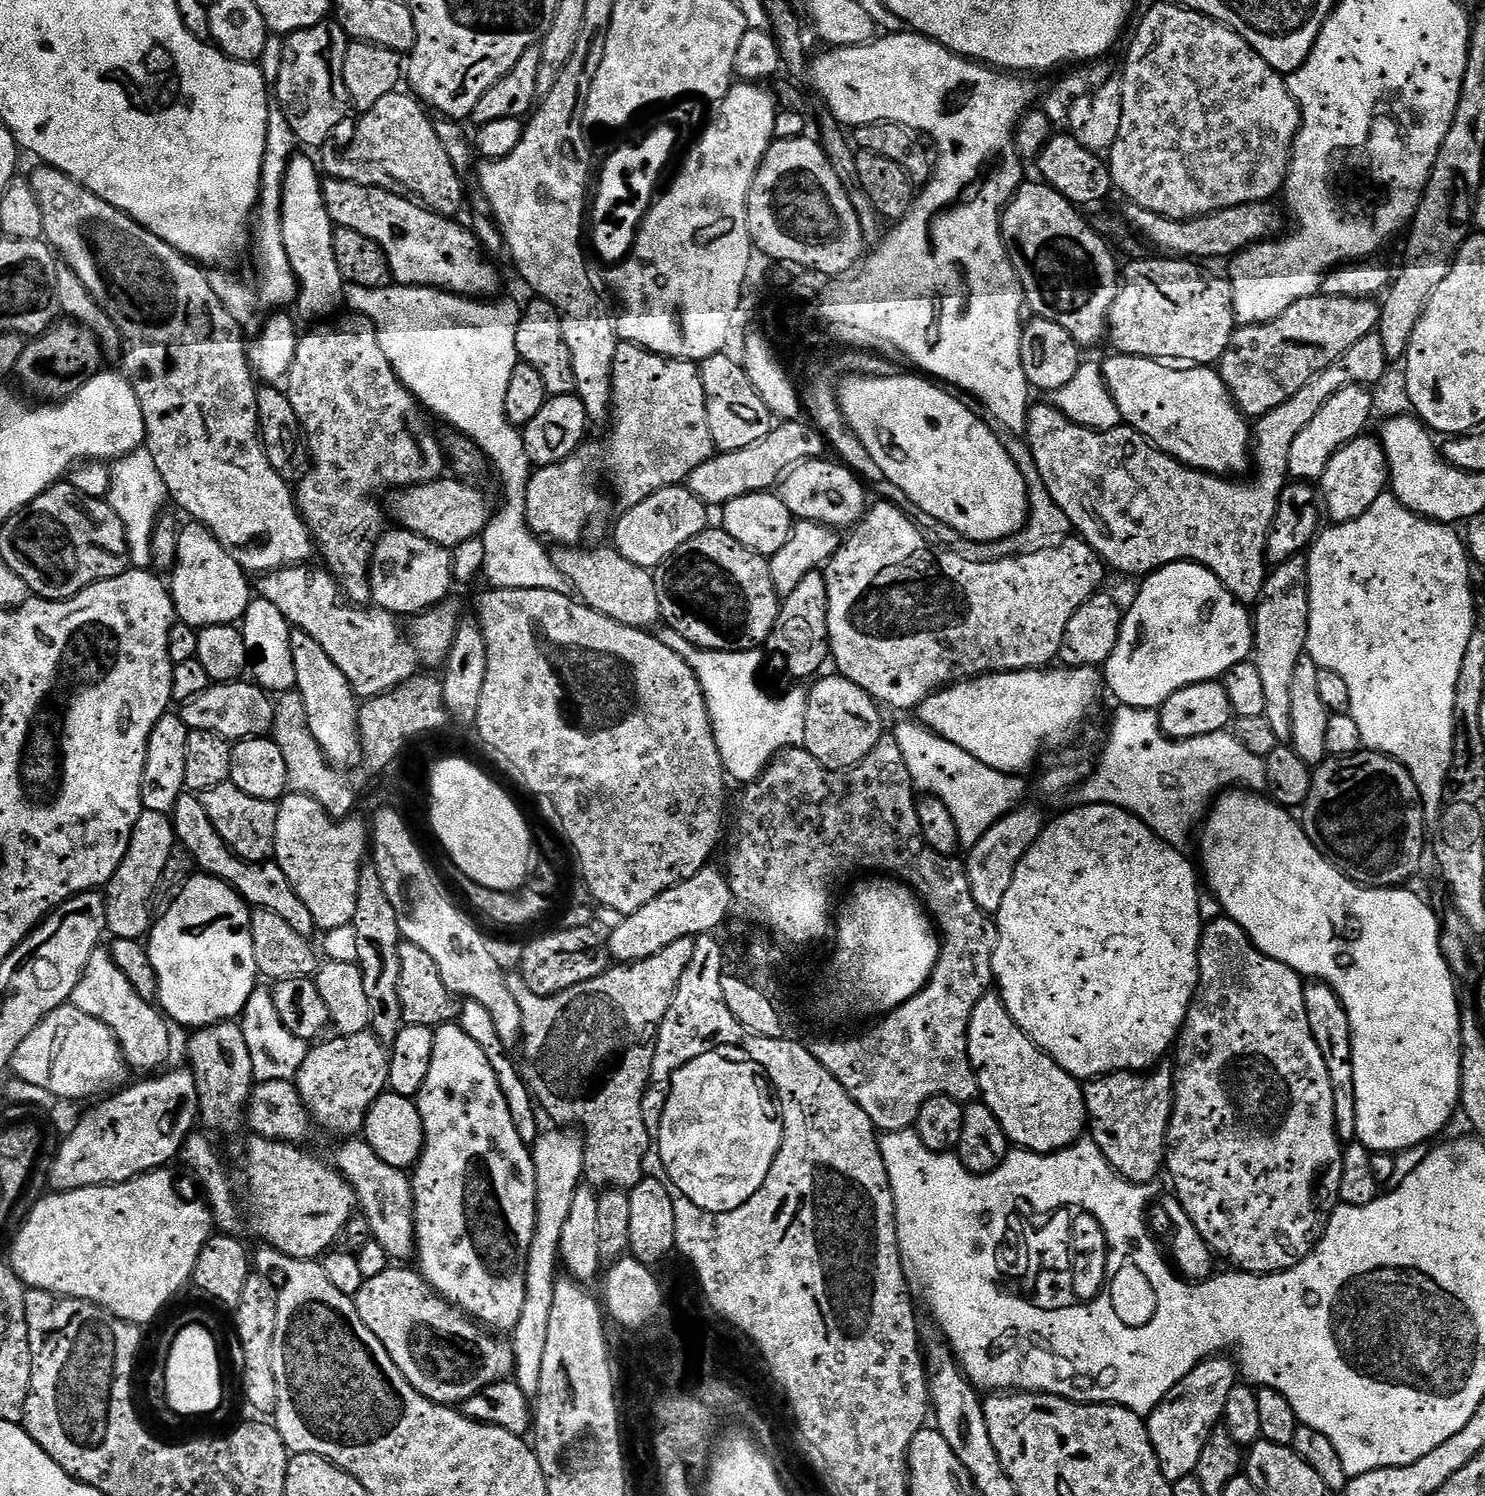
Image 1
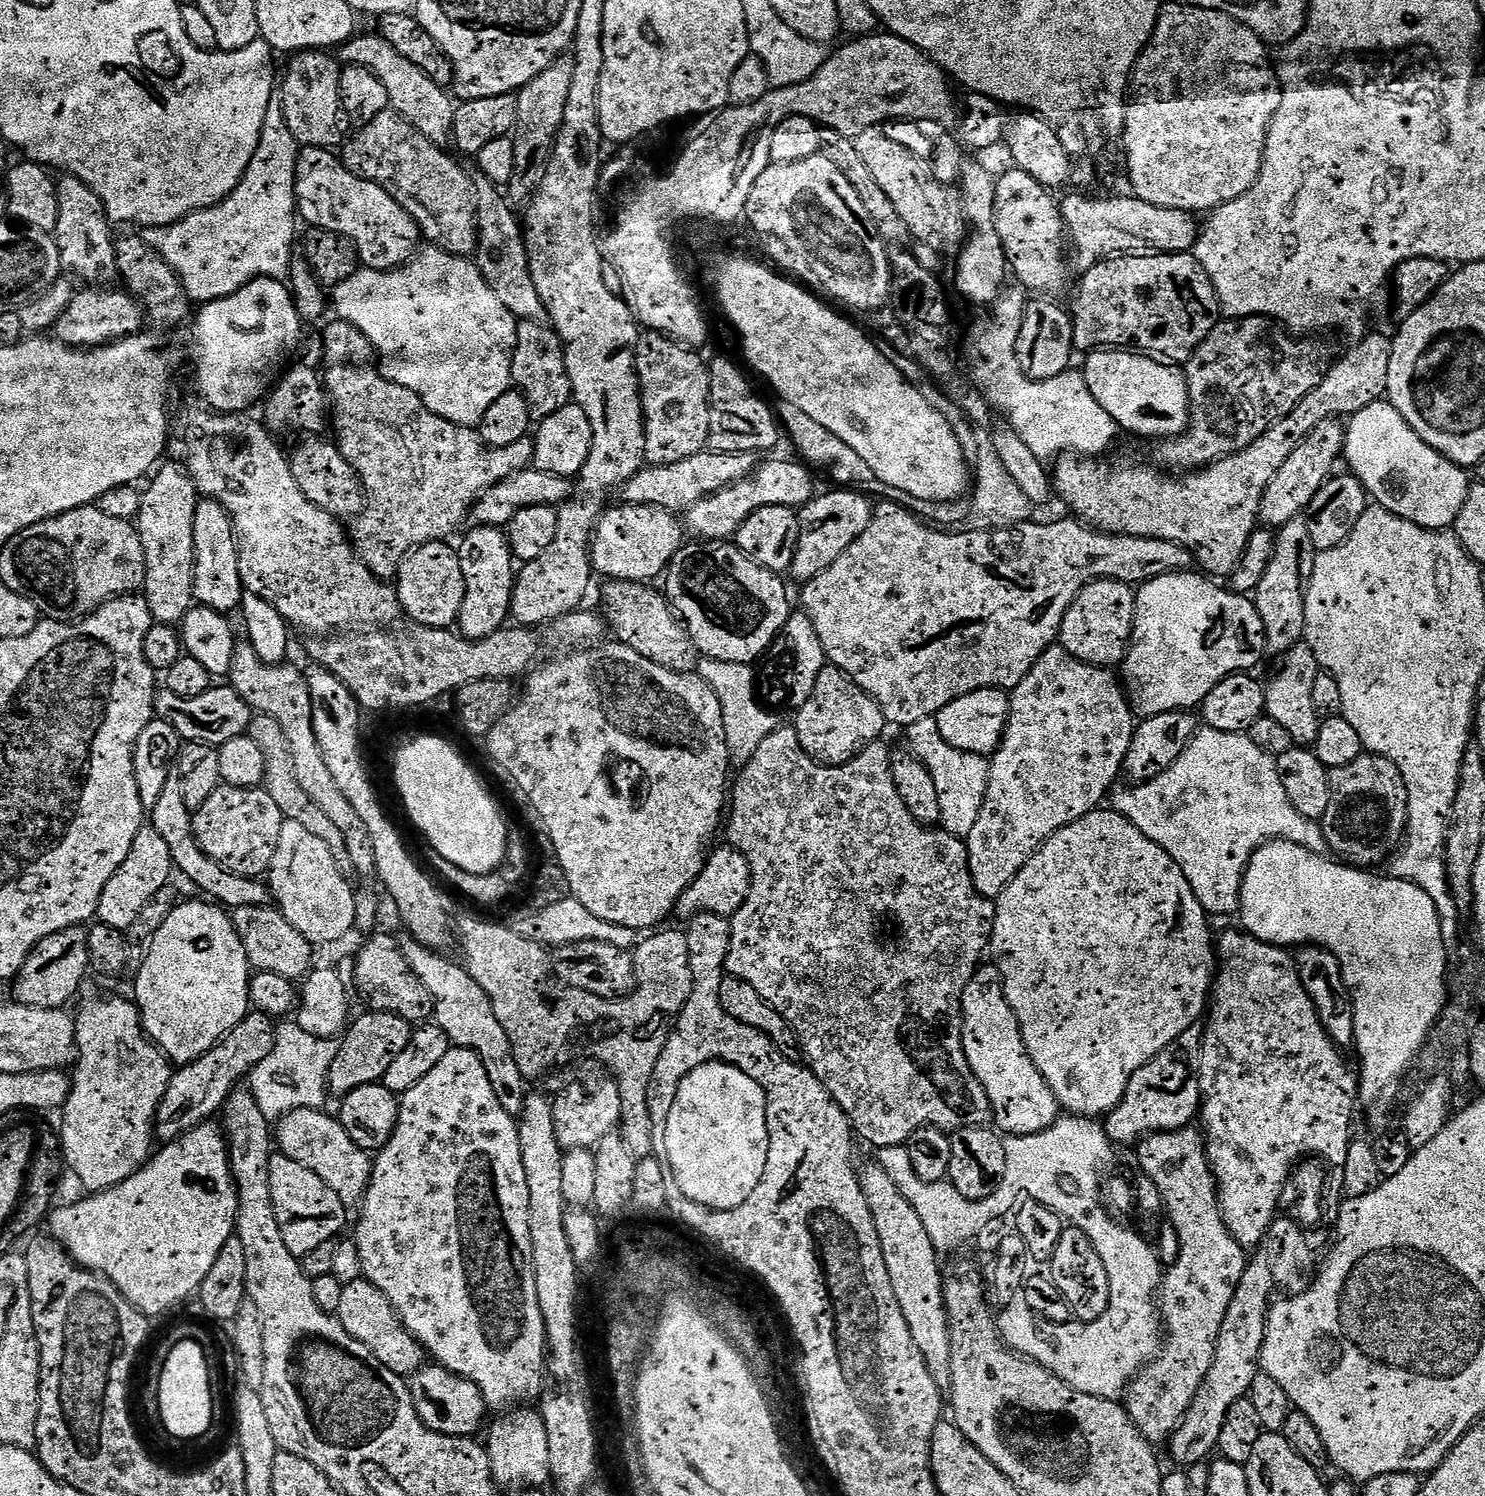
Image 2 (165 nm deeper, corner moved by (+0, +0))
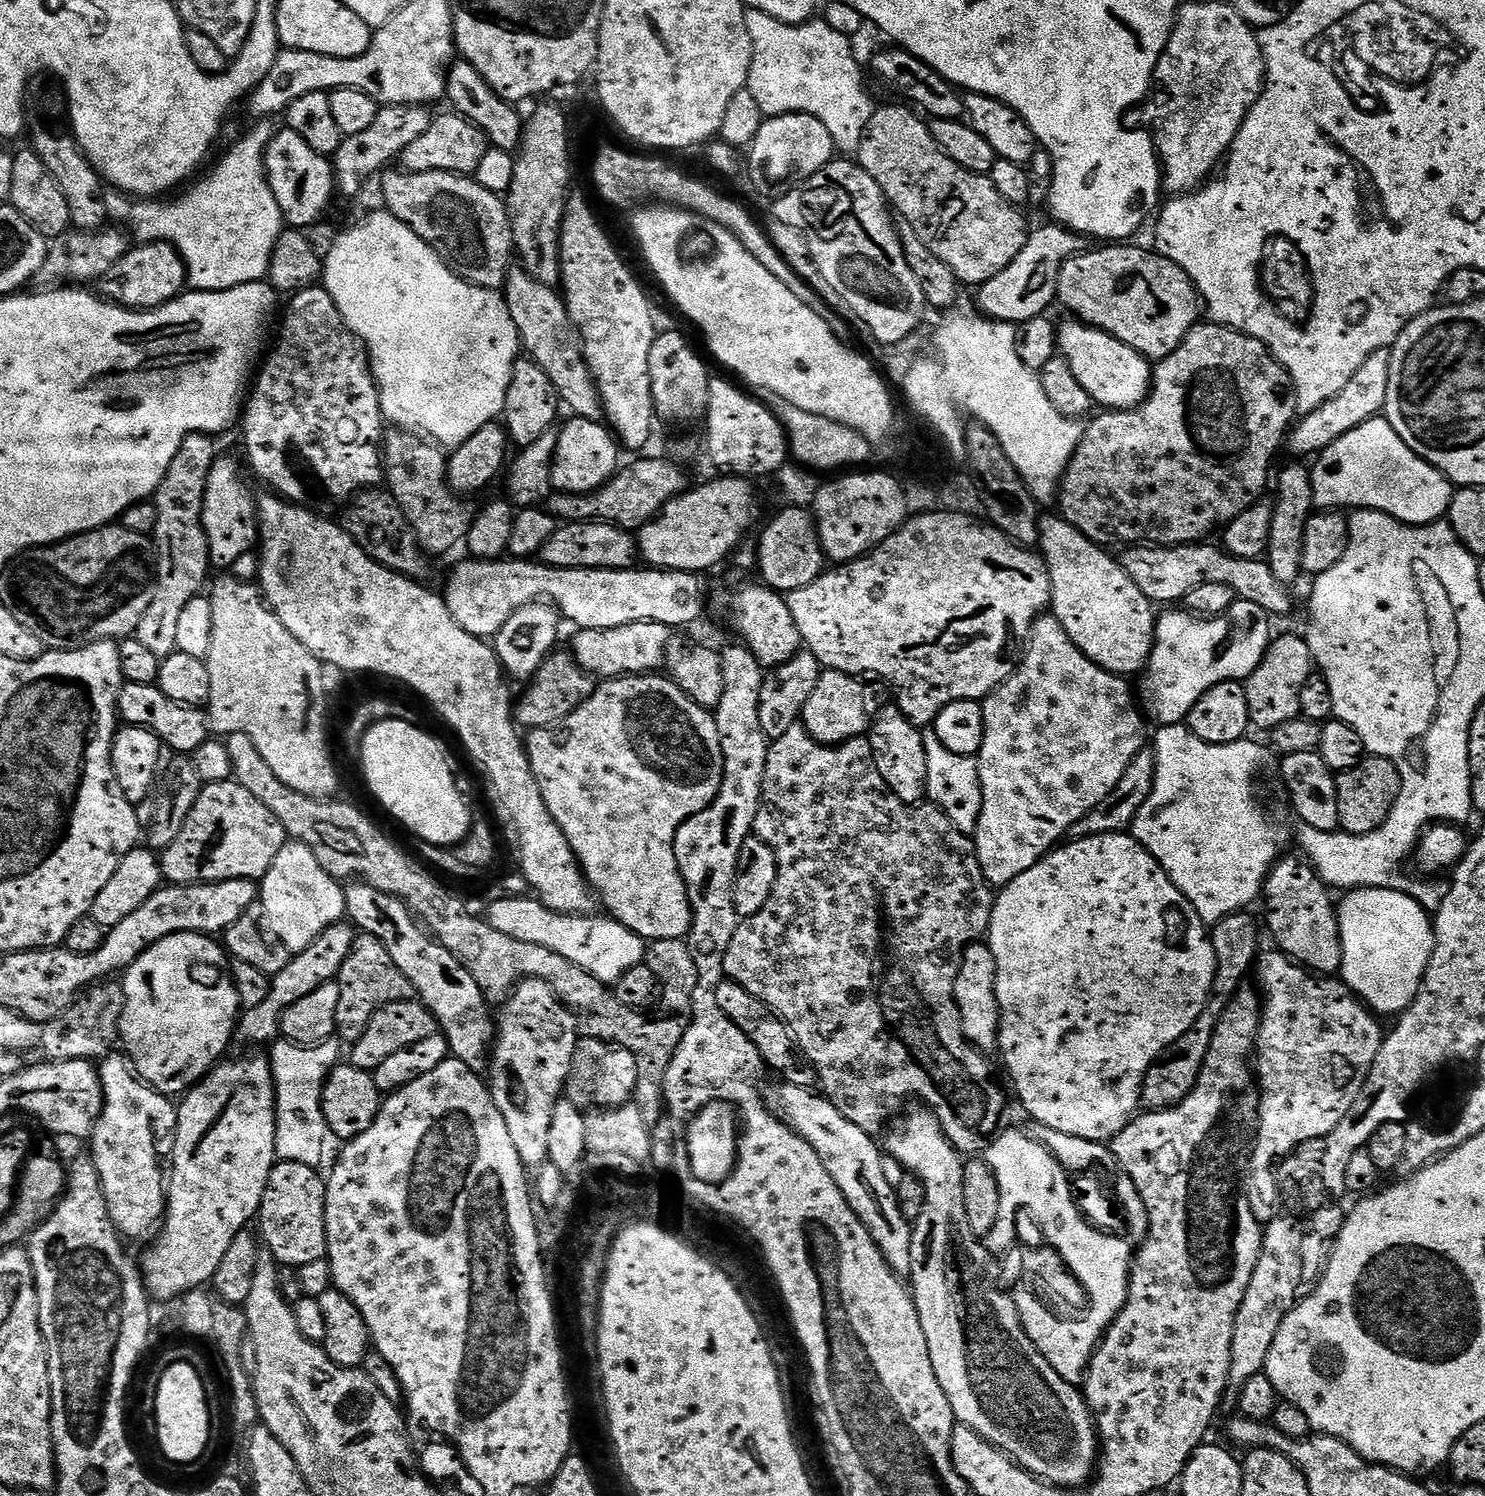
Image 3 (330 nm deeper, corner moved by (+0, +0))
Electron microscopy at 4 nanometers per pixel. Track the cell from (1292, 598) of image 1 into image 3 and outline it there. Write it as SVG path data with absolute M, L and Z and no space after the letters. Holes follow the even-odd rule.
M1292 462L1296 464L1288 464L1280 472L1280 477L1275 477L1274 488L1276 484L1276 496L1274 495L1274 503L1272 506L1272 521L1270 522L1270 542L1268 543L1268 551L1266 553L1266 563L1270 566L1270 570L1274 574L1274 578L1285 586L1292 586L1299 576L1302 576L1302 542L1306 534L1306 522L1312 517L1316 508L1314 502L1314 486L1312 485L1312 474L1307 467L1303 468L1303 463Z

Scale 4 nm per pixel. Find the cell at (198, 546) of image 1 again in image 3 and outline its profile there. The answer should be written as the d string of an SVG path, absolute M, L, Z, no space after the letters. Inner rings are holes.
M217 455L208 471L204 491L202 522L208 539L208 559L216 570L232 570L258 540L258 504L248 493L248 484L240 477L240 464L232 456Z

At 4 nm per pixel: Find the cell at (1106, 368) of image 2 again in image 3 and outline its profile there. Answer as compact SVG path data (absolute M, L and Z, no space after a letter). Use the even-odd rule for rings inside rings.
M1068 318L1064 325L1059 325L1058 352L1068 361L1070 370L1074 370L1074 378L1082 382L1082 390L1086 390L1086 394L1090 394L1090 398L1101 409L1137 408L1152 387L1152 368L1145 357L1139 356L1133 348L1109 332L1089 328L1075 318Z

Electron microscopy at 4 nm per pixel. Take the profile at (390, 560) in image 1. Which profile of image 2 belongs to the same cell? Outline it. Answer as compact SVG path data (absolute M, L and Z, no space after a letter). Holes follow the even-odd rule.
M437 542L411 552L396 571L394 587L405 617L417 620L420 623L417 625L424 628L451 629L460 619L464 597L464 579L457 549L451 543Z

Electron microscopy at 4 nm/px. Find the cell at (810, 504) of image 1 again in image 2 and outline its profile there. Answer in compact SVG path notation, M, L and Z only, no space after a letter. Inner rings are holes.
M765 459L749 476L742 478L742 482L734 482L734 486L718 490L718 494L702 498L702 502L687 509L687 535L700 542L705 540L728 542L735 537L742 522L746 522L750 514L754 514L754 510L762 510L766 506L786 506L797 510L803 508L811 502L813 496L817 495L818 488L812 481L813 473L803 463L792 460Z

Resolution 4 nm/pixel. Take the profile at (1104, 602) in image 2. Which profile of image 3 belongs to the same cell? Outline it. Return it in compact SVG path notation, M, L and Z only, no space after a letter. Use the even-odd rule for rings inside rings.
M1041 515L1038 534L1038 552L1048 565L1048 577L1052 583L1050 612L1058 618L1058 622L1062 622L1062 630L1070 634L1074 646L1078 646L1078 650L1082 650L1082 654L1086 654L1086 658L1094 661L1099 668L1113 672L1116 676L1132 678L1135 672L1143 673L1148 667L1148 659L1156 641L1158 612L1155 612L1157 609L1153 601L1148 600L1146 594L1138 590L1138 586L1134 586L1134 578L1126 574L1119 559L1115 555L1112 557L1107 547L1086 538L1086 534L1082 534L1063 516Z

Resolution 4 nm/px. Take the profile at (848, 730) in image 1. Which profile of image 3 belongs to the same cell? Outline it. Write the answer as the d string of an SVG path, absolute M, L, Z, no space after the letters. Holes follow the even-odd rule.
M821 671L818 686L814 686L814 694L806 698L806 706L802 713L802 723L819 744L835 746L848 740L859 740L872 727L874 711L868 701L868 688L865 681L858 676L845 672Z

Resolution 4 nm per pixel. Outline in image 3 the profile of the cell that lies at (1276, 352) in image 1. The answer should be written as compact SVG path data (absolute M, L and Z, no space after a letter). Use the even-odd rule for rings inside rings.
M1197 322L1192 329L1186 334L1186 338L1182 338L1182 342L1178 346L1178 350L1174 350L1174 354L1170 354L1165 360L1159 361L1152 368L1152 387L1145 400L1138 405L1137 408L1126 408L1123 410L1104 410L1099 413L1101 416L1093 415L1091 417L1092 425L1089 423L1084 429L1084 437L1078 442L1078 450L1072 455L1072 460L1068 464L1068 468L1064 472L1064 478L1060 481L1060 490L1058 493L1059 515L1069 520L1082 534L1086 534L1086 538L1090 538L1095 544L1101 546L1112 546L1115 540L1125 540L1123 543L1128 546L1155 546L1158 548L1176 548L1179 544L1198 544L1209 539L1208 536L1216 527L1226 526L1234 518L1238 518L1238 514L1242 514L1242 510L1246 510L1250 505L1255 504L1261 499L1264 487L1269 487L1270 476L1268 480L1268 471L1272 468L1272 459L1276 456L1276 451L1282 448L1286 440L1286 433L1291 429L1294 421L1297 419L1296 411L1296 391L1292 385L1290 374L1272 357L1272 352L1258 338L1247 336L1245 332L1235 332L1233 328L1227 328L1221 324L1213 324L1211 322Z

